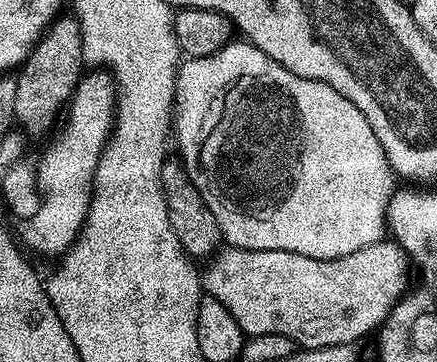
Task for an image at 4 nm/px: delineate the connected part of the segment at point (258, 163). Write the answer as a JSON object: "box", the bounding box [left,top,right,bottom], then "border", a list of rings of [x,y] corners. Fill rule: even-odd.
{"box":[175,40,395,258],"border":[[[231,40],[219,52],[202,58],[191,58],[180,63],[175,84],[175,146],[181,149],[179,155],[183,169],[189,173],[189,179],[199,188],[199,196],[211,208],[215,220],[221,229],[222,239],[230,247],[238,250],[282,250],[283,252],[299,252],[312,258],[342,258],[351,252],[359,252],[359,248],[369,246],[373,242],[382,241],[387,230],[387,211],[389,198],[395,189],[395,175],[389,167],[387,156],[363,112],[351,104],[335,88],[325,82],[307,80],[303,76],[295,76],[295,72],[287,72],[271,56],[259,52],[250,42]]]}

